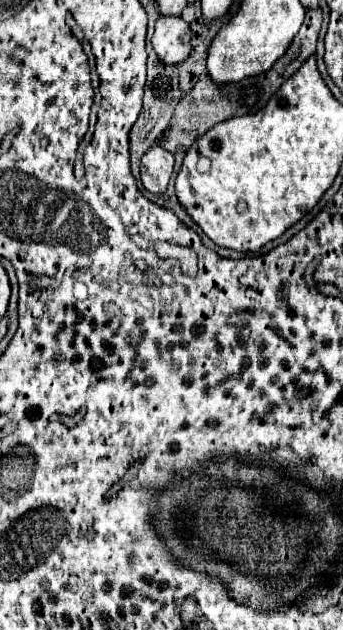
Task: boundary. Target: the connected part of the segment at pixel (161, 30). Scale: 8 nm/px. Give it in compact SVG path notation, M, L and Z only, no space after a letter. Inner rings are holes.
M159 17L151 43L163 63L179 65L189 57L191 51L191 27L183 19Z

